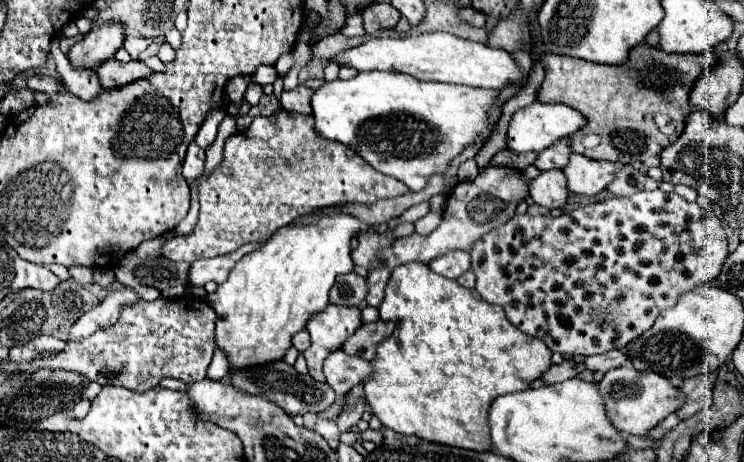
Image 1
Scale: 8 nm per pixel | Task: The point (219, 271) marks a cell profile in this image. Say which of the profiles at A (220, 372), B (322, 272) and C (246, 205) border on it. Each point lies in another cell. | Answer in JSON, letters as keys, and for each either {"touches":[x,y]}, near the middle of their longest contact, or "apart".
{"A":"apart","B":{"touches":[237,262]},"C":{"touches":[227,252]}}

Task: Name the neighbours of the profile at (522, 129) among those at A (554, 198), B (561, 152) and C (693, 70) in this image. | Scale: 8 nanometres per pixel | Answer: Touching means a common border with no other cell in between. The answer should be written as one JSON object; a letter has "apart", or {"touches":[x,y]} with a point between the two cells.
{"A":"apart","B":{"touches":[553,144]},"C":{"touches":[573,108]}}

